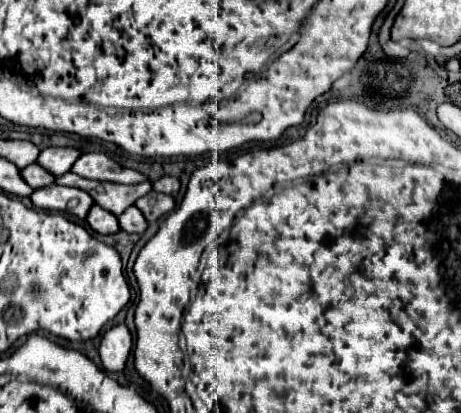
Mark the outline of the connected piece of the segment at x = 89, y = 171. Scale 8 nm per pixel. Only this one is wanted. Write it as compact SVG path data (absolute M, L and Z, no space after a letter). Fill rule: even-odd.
M83 153L73 163L71 173L85 177L85 179L97 179L97 181L111 181L111 183L141 183L147 177L139 171L125 169L113 159L109 159L103 153ZM129 179L129 181L127 181Z

